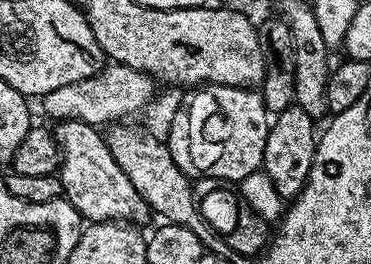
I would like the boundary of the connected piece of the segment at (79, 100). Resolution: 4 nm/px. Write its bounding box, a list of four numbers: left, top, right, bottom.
[39,64,154,128]

